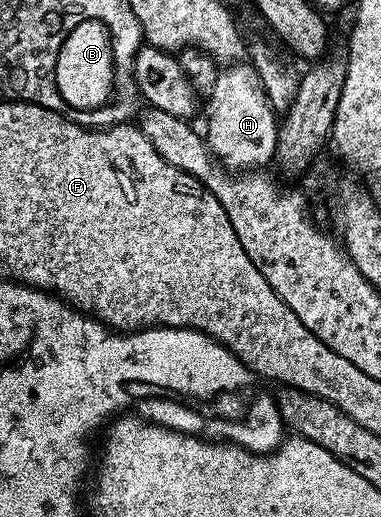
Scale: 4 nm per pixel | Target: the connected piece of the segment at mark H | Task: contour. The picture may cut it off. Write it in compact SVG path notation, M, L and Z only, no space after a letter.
M239 62L223 67L208 98L210 121L204 127L206 144L231 170L260 170L274 160L278 141L278 116L267 100L253 65Z

